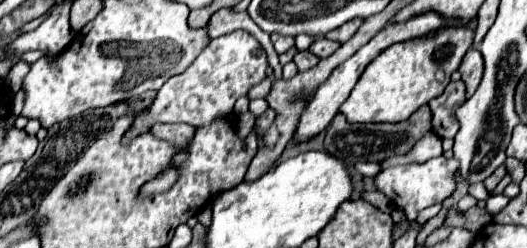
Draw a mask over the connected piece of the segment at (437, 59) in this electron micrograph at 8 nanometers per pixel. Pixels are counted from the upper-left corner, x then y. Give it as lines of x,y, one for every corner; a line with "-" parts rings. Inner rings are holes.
438,29
430,35
416,37
382,51
360,75
350,97
342,103
340,113
348,123
398,123
408,119
418,107
442,95
450,75
460,67
462,57
472,47
474,29

